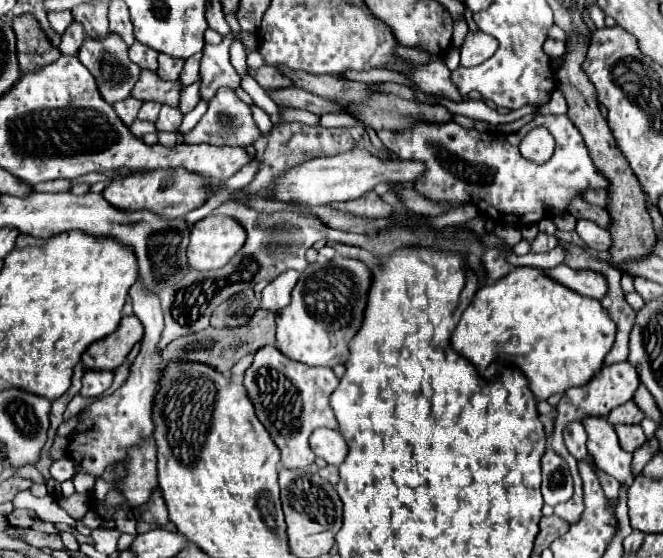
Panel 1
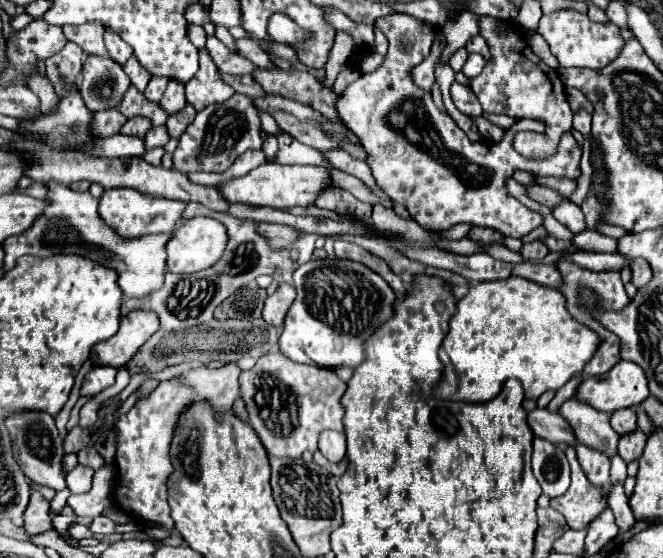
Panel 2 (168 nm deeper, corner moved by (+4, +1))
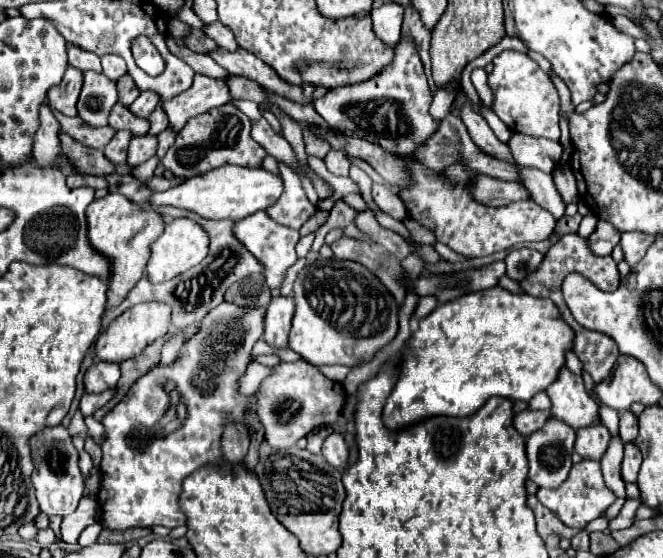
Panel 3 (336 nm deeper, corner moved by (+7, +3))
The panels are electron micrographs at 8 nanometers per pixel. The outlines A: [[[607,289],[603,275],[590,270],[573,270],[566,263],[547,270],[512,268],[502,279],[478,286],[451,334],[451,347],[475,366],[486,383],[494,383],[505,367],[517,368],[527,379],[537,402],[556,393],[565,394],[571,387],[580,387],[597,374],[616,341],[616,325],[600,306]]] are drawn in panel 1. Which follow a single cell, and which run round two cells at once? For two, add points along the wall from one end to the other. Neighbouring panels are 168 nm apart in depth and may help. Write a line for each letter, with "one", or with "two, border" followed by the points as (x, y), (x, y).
A: two, border (542, 272), (576, 292), (599, 300)

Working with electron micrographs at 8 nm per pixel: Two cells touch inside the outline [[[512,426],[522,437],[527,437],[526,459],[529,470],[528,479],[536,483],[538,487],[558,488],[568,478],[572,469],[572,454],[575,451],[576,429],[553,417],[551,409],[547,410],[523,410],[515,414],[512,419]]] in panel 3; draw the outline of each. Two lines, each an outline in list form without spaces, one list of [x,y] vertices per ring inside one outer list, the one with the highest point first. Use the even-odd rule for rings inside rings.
[[[551,409],[547,410],[523,410],[515,414],[512,426],[522,437],[529,437],[536,430],[541,430],[548,418],[553,417]]]
[[[551,417],[545,422],[541,430],[536,430],[526,439],[526,459],[529,470],[528,479],[536,483],[538,487],[558,488],[568,478],[572,469],[572,454],[575,451],[576,429],[560,421],[559,418]]]

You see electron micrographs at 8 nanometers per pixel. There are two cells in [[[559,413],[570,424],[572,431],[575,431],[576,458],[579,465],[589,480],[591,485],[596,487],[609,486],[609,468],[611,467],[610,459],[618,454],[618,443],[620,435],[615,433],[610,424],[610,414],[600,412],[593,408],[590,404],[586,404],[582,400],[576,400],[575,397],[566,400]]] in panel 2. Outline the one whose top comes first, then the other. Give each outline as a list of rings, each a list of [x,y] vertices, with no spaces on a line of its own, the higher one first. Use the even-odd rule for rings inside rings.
[[[575,397],[566,400],[559,413],[575,431],[578,444],[603,452],[609,459],[618,454],[620,435],[611,427],[610,414]]]
[[[576,443],[575,449],[576,458],[589,483],[596,487],[609,486],[611,461],[606,454],[578,443]]]

